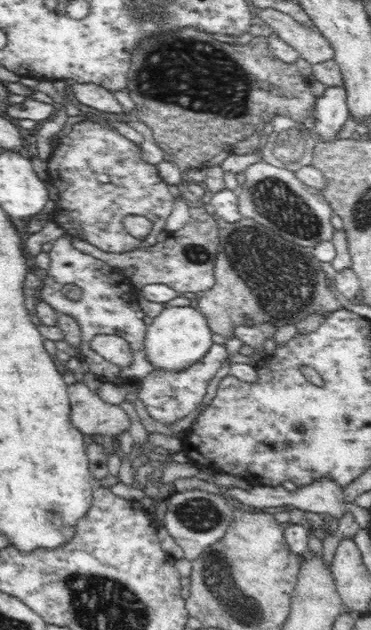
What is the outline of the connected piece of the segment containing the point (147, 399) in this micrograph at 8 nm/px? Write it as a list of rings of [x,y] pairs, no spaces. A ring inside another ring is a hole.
[[[213,343],[209,353],[200,359],[192,367],[180,373],[166,373],[162,369],[155,369],[152,373],[148,373],[146,377],[139,379],[138,399],[142,405],[146,407],[148,415],[156,421],[160,421],[162,425],[174,425],[178,419],[184,419],[196,410],[207,393],[209,381],[214,377],[217,371],[223,366],[224,362],[229,360],[226,351],[226,345],[217,345]]]

